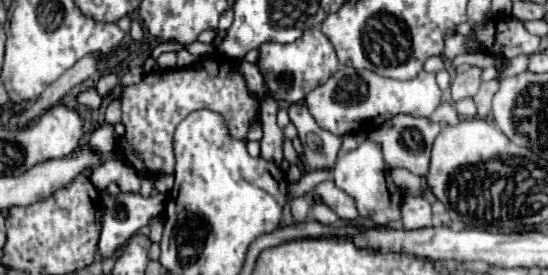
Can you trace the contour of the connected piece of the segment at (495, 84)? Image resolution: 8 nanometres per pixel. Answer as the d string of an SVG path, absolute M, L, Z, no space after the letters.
M489 80L489 82L481 84L479 92L473 98L475 106L477 106L477 116L479 118L485 118L491 112L491 100L493 100L497 90L499 90L499 80Z

